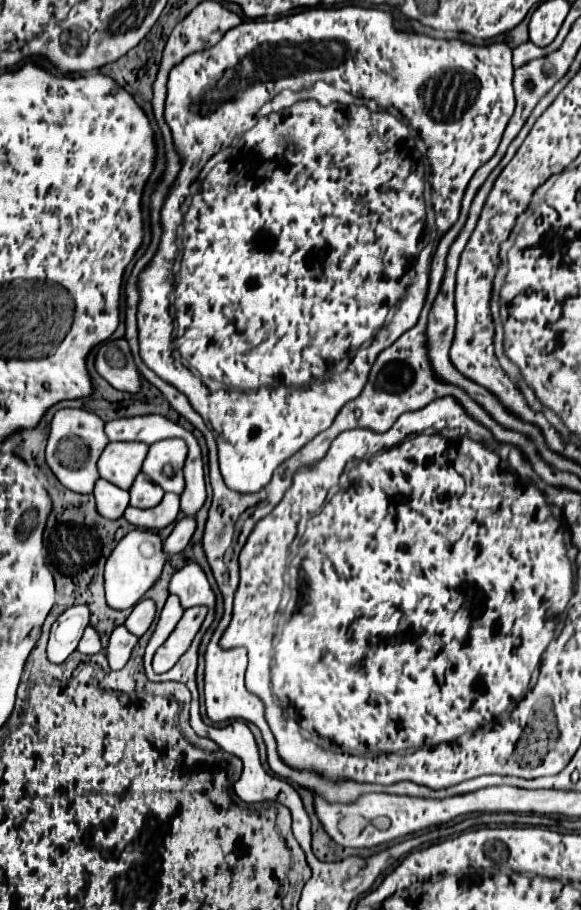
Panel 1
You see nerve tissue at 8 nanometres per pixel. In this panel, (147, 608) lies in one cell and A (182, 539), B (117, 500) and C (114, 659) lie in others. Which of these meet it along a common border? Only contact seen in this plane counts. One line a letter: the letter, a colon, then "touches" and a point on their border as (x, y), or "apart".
A: apart
B: apart
C: touches (130, 631)

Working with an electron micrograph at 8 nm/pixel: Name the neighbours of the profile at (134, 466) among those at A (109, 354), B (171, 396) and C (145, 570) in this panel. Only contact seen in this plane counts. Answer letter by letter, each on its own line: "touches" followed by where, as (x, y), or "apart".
A: apart
B: apart
C: apart

